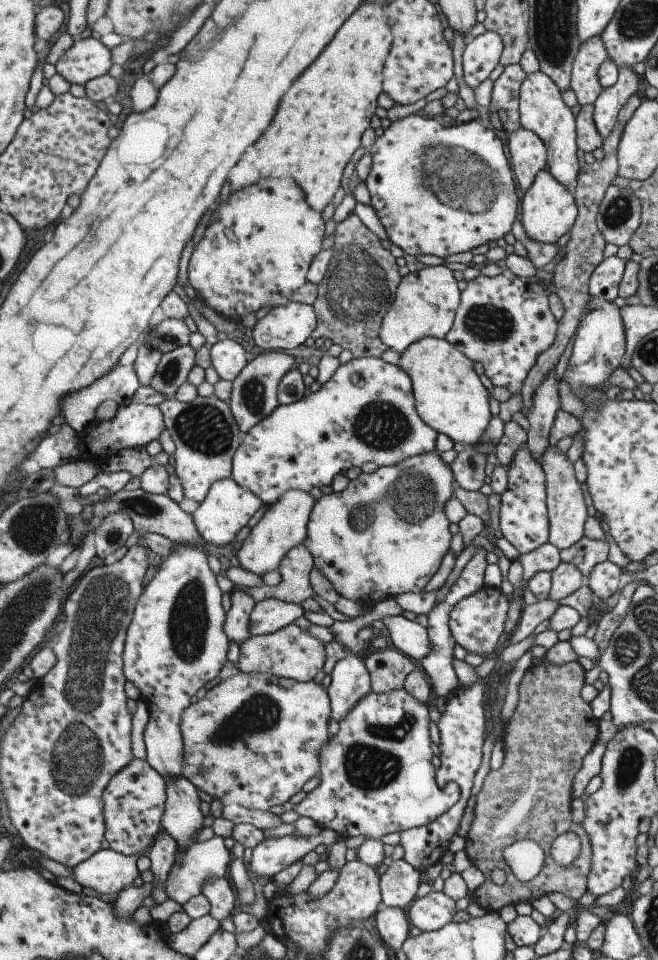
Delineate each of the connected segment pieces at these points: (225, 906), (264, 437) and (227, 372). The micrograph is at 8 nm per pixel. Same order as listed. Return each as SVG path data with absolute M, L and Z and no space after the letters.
M225 877L210 878L202 886L202 895L206 896L211 904L209 915L219 923L230 917L239 905L236 891Z
M364 356L363 358L354 358L347 364L340 364L338 369L332 375L332 378L322 384L320 390L306 394L304 398L300 398L297 402L288 405L279 405L269 416L266 416L261 422L258 422L248 433L242 436L241 444L238 446L234 454L232 462L231 478L244 490L248 490L251 494L256 494L264 505L270 505L278 502L284 494L290 490L300 490L318 494L324 486L332 484L334 477L342 472L352 469L352 467L361 467L362 464L374 462L378 467L390 466L394 464L402 464L414 456L420 454L430 454L436 452L436 440L438 432L433 430L424 423L424 420L418 416L416 409L416 400L414 399L414 388L412 388L412 380L406 374L406 370L394 364L384 362L382 358L374 358L374 356Z
M235 340L218 341L210 349L210 360L221 379L233 383L248 361L244 348Z

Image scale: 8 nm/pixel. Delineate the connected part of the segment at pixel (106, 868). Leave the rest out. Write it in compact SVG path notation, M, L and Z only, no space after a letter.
M100 849L88 860L72 867L73 879L98 894L116 894L130 887L139 875L137 858L112 849Z

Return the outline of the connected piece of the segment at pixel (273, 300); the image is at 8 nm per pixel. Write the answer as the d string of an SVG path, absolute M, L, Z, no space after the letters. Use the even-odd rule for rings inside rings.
M270 178L270 182L254 184L248 192L230 194L230 198L213 210L210 226L207 226L202 240L194 247L188 266L189 286L202 296L203 305L210 307L222 317L239 322L244 316L258 312L260 308L283 306L291 302L290 294L304 286L306 274L314 258L323 250L325 224L322 213L308 206L300 186L292 178ZM250 296L250 304L232 306L238 300L244 302Z

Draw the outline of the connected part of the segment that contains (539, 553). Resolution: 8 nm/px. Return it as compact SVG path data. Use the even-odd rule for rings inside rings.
M546 542L533 552L520 554L516 560L524 566L524 582L527 582L538 572L552 573L563 562L560 557L560 550Z

